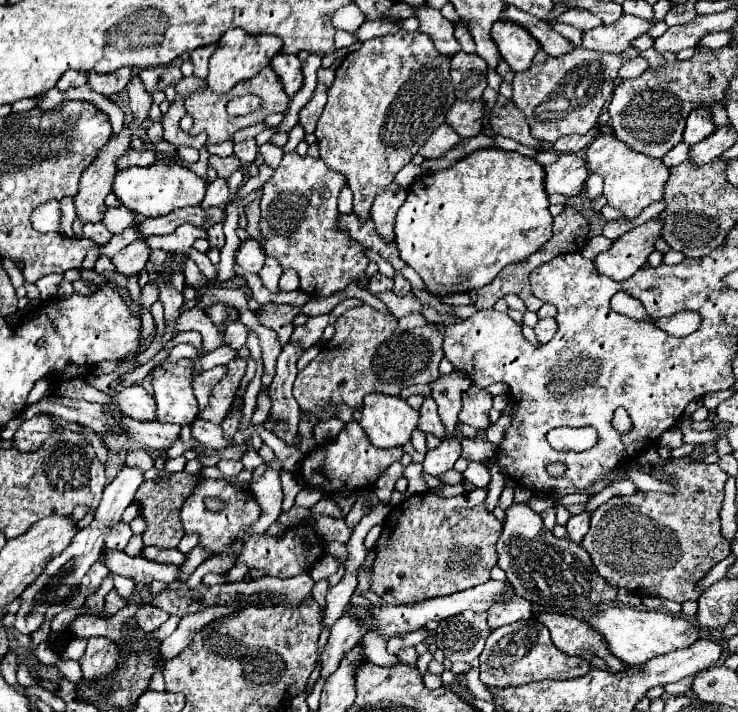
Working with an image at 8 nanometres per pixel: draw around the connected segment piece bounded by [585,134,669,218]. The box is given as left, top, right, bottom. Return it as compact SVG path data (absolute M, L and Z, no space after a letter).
M597 136L591 146L587 148L587 166L591 172L597 172L603 176L605 182L605 198L607 202L625 214L627 218L635 218L641 214L641 210L657 200L663 198L663 190L669 178L669 168L659 160L645 154L639 154L631 150L625 142L615 140L613 136Z

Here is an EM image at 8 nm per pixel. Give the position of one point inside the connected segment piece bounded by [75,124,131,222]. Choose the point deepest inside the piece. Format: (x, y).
(95, 184)

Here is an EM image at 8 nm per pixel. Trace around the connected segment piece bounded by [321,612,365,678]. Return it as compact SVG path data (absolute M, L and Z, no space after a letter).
M343 612L343 616L333 624L327 646L323 650L321 656L321 676L329 676L337 670L339 660L345 656L347 650L351 650L351 646L355 646L359 642L359 638L363 638L365 628L361 622L355 622L355 618L351 618L351 614Z

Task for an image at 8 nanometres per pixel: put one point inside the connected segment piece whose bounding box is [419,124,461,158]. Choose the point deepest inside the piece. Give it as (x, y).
(443, 139)

